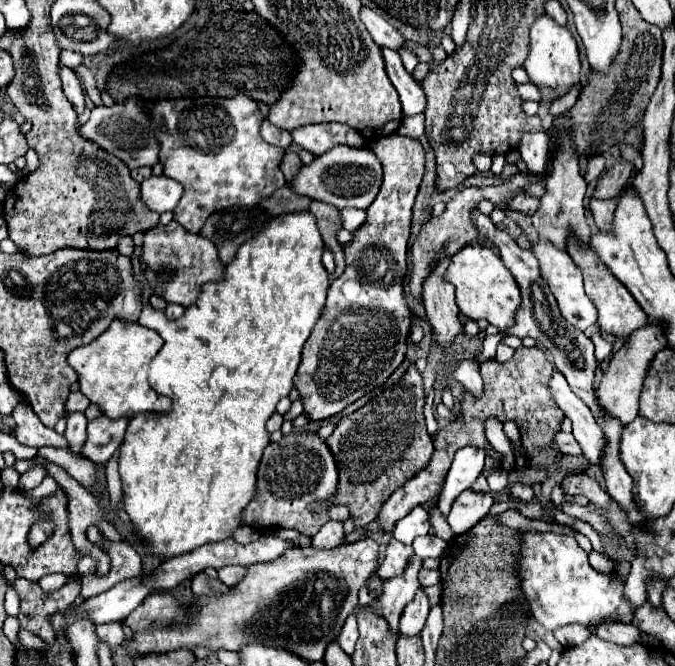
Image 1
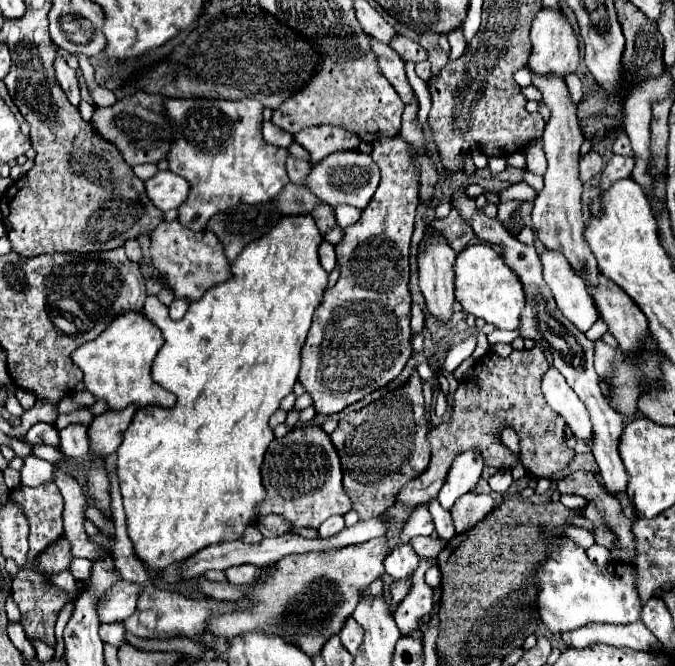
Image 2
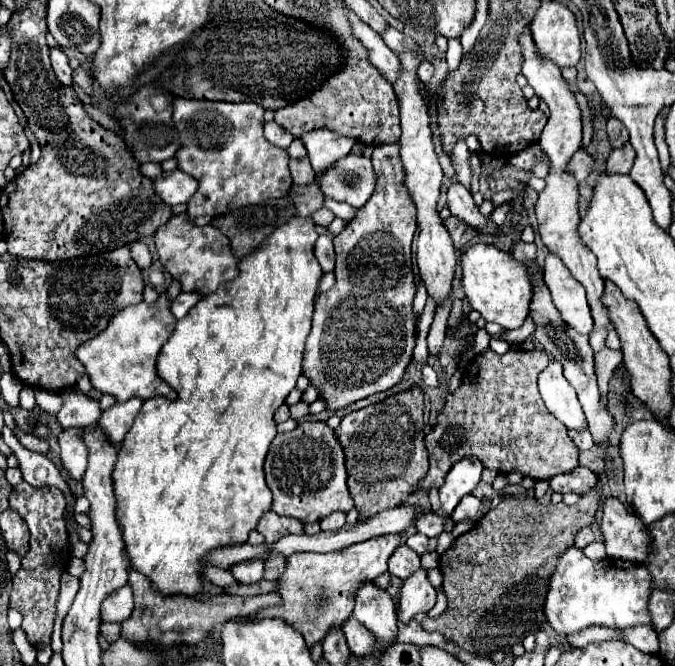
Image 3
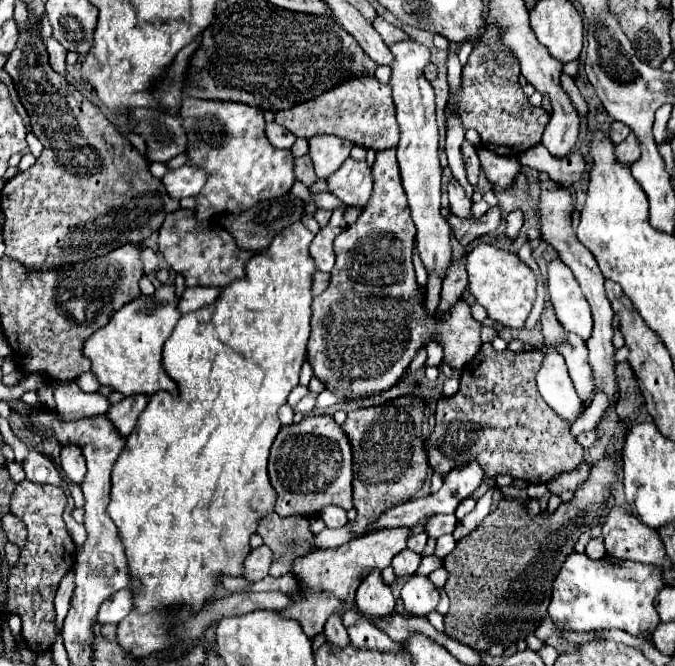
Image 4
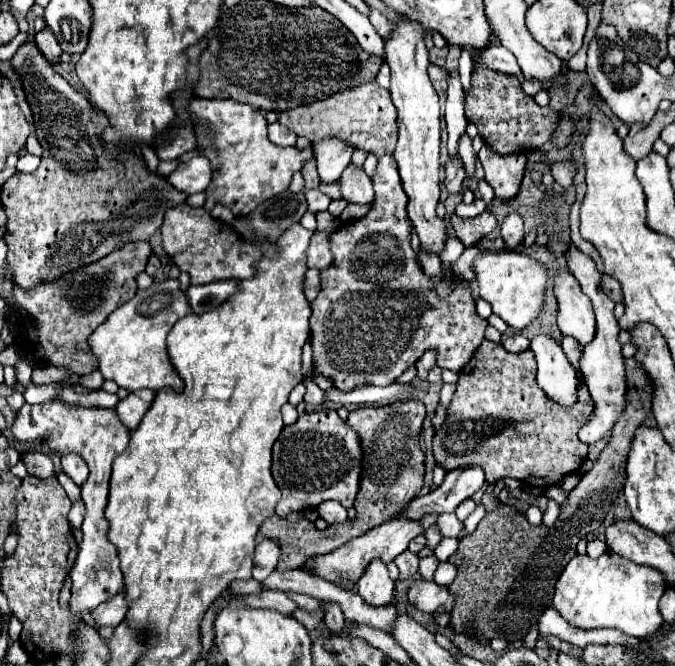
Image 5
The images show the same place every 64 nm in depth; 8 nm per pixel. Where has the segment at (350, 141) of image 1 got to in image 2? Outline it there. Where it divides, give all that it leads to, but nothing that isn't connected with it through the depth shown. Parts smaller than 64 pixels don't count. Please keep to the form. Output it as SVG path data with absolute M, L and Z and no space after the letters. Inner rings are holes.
M324 124L296 132L294 142L310 152L310 162L314 164L336 150L354 150L362 140L354 132L346 132L342 126Z

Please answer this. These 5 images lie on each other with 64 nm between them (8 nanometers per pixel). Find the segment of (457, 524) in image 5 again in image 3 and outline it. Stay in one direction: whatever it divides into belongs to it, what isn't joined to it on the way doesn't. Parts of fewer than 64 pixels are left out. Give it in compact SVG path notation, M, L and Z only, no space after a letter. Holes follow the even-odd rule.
M422 512L422 514L418 514L416 520L414 520L416 532L418 532L418 534L424 534L424 536L428 536L428 538L440 536L440 534L442 534L442 524L444 524L444 520L438 518L438 516L432 514L432 512Z

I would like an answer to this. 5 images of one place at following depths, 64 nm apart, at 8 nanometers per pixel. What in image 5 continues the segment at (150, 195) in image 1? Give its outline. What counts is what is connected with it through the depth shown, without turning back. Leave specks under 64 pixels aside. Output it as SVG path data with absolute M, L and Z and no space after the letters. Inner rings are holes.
M194 156L192 160L180 164L170 176L168 182L184 192L184 194L196 194L196 192L204 192L206 186L212 180L212 172L210 172L210 162L204 160L204 156Z

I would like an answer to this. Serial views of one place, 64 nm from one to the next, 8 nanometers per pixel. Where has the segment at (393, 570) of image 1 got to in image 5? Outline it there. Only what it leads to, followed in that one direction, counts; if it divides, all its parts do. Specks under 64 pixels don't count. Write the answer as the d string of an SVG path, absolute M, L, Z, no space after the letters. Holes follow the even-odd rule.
M406 550L406 552L396 556L394 564L400 570L400 580L408 580L408 578L412 578L418 572L418 554Z

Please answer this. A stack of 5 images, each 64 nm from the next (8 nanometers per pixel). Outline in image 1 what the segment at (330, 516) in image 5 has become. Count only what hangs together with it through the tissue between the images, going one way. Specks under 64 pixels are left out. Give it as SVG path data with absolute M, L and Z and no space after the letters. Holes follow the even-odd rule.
M330 522L330 524L322 526L322 528L318 530L318 534L312 536L312 548L318 548L318 550L332 550L332 548L340 546L342 540L344 540L342 524Z

